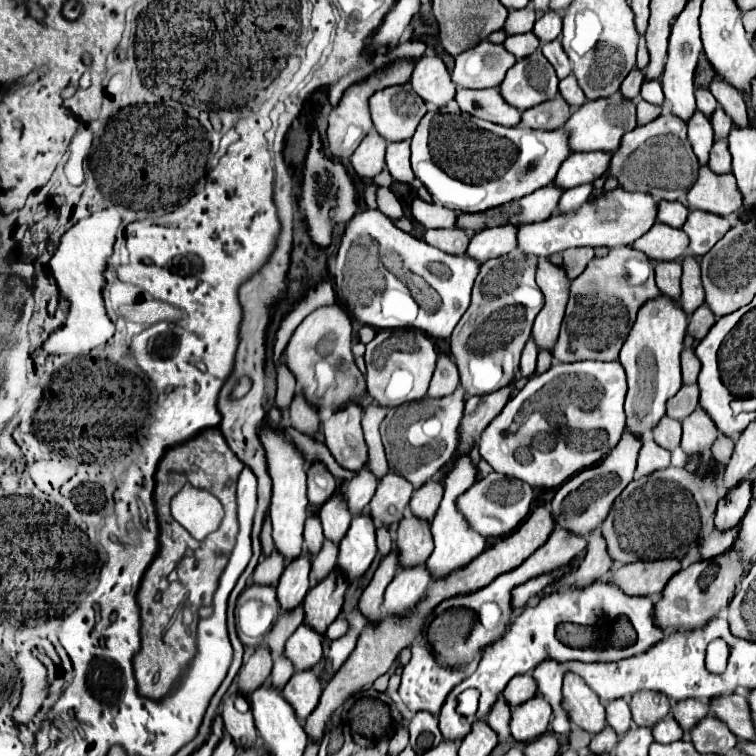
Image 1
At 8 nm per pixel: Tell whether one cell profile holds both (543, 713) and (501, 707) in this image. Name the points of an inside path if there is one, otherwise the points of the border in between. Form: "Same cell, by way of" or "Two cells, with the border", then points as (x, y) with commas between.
Two cells, with the border (512, 709), (512, 715), (510, 720), (510, 732), (512, 733), (512, 740)

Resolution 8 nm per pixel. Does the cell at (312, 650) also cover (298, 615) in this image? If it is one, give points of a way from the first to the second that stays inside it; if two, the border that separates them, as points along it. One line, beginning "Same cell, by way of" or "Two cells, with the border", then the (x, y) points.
Two cells, with the border (283, 655), (285, 650), (285, 643), (288, 641), (288, 638), (290, 638), (290, 636), (303, 623)

